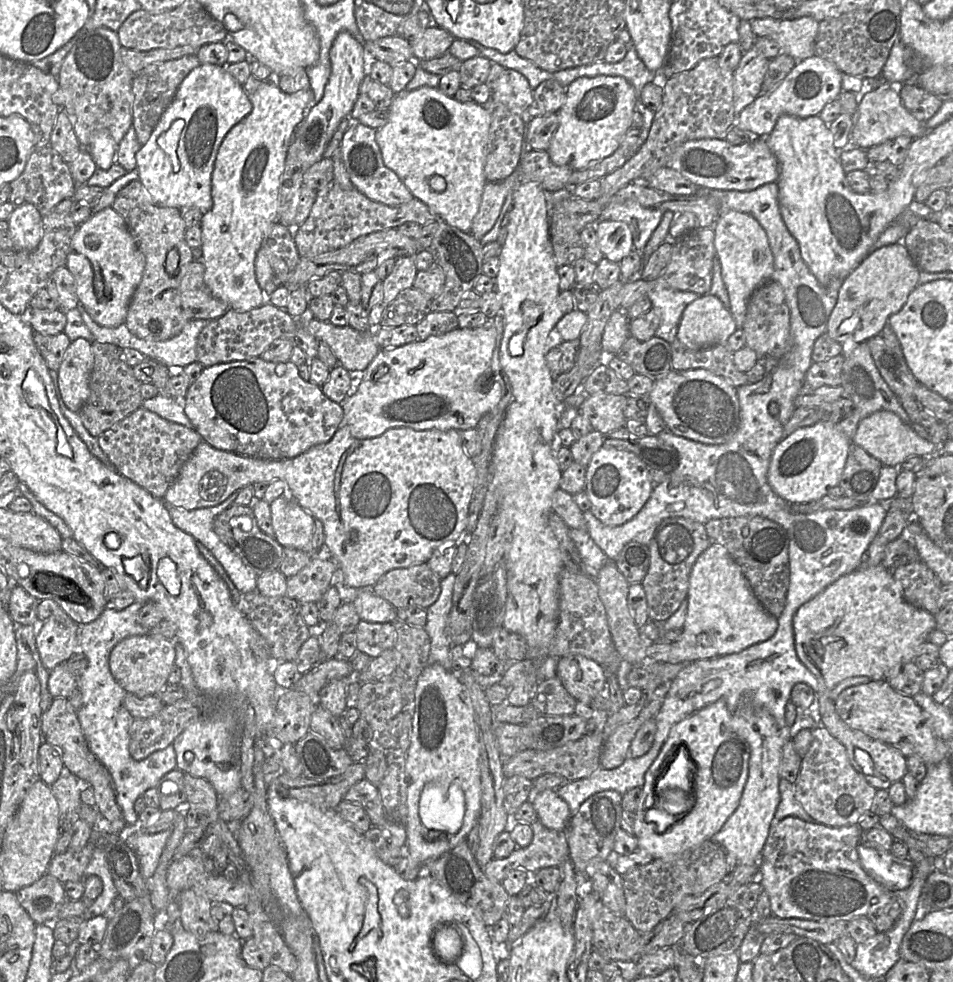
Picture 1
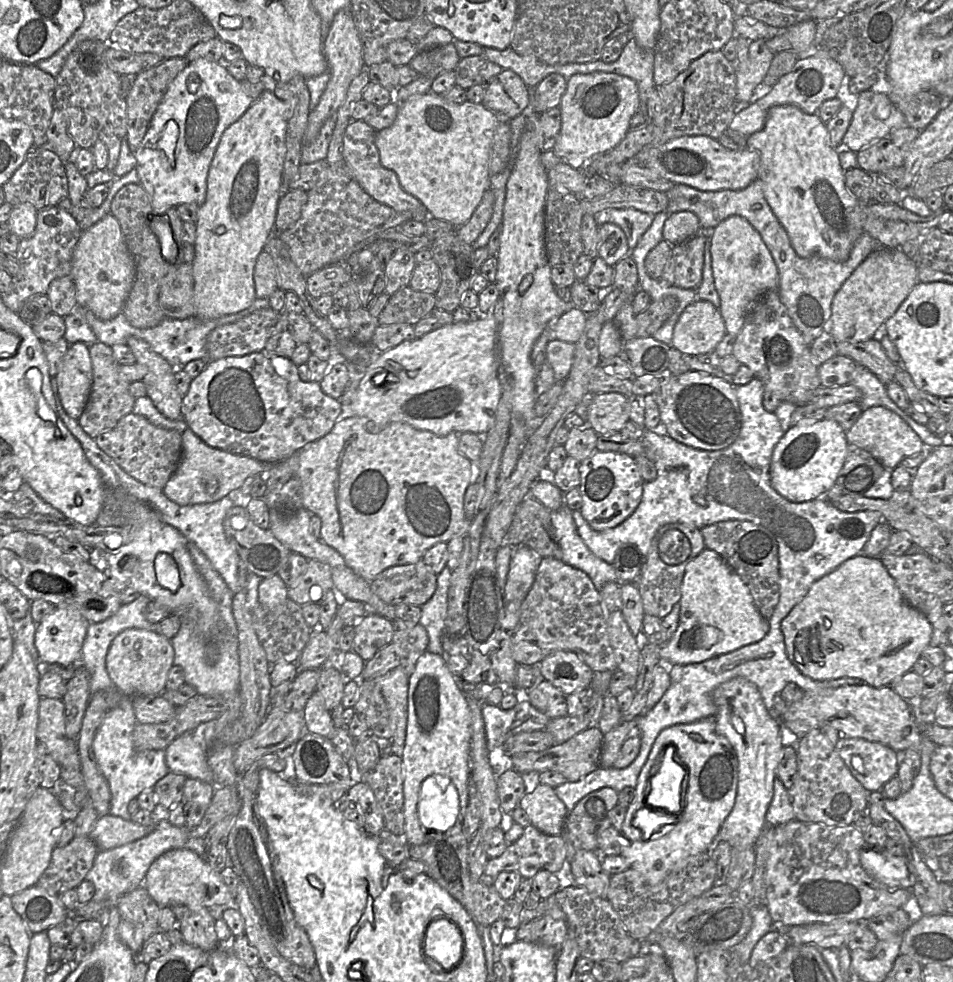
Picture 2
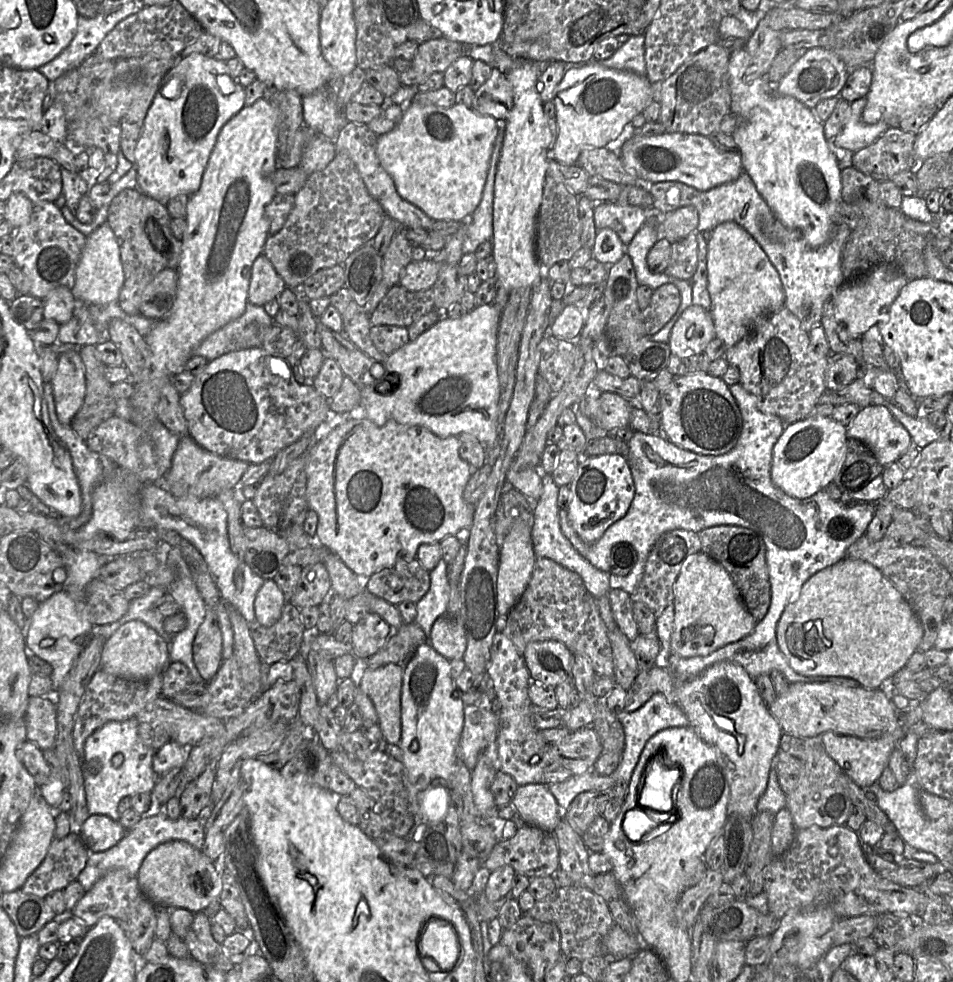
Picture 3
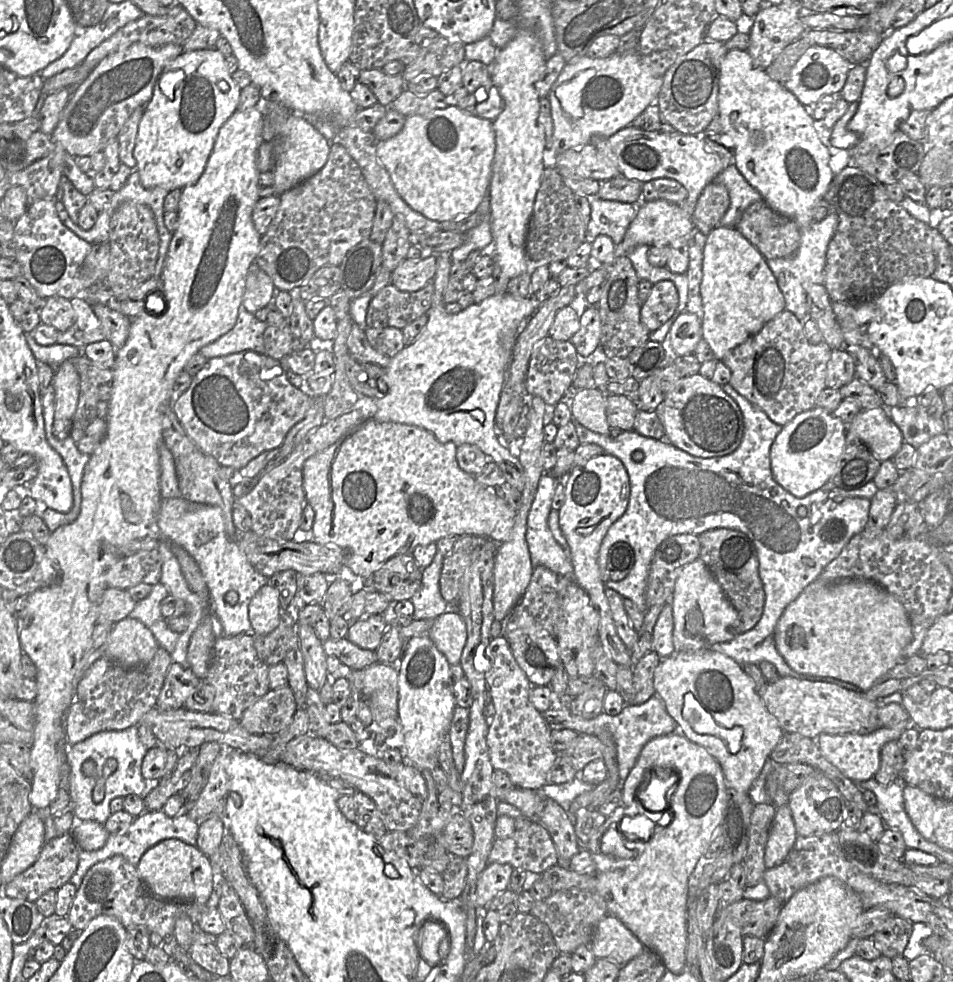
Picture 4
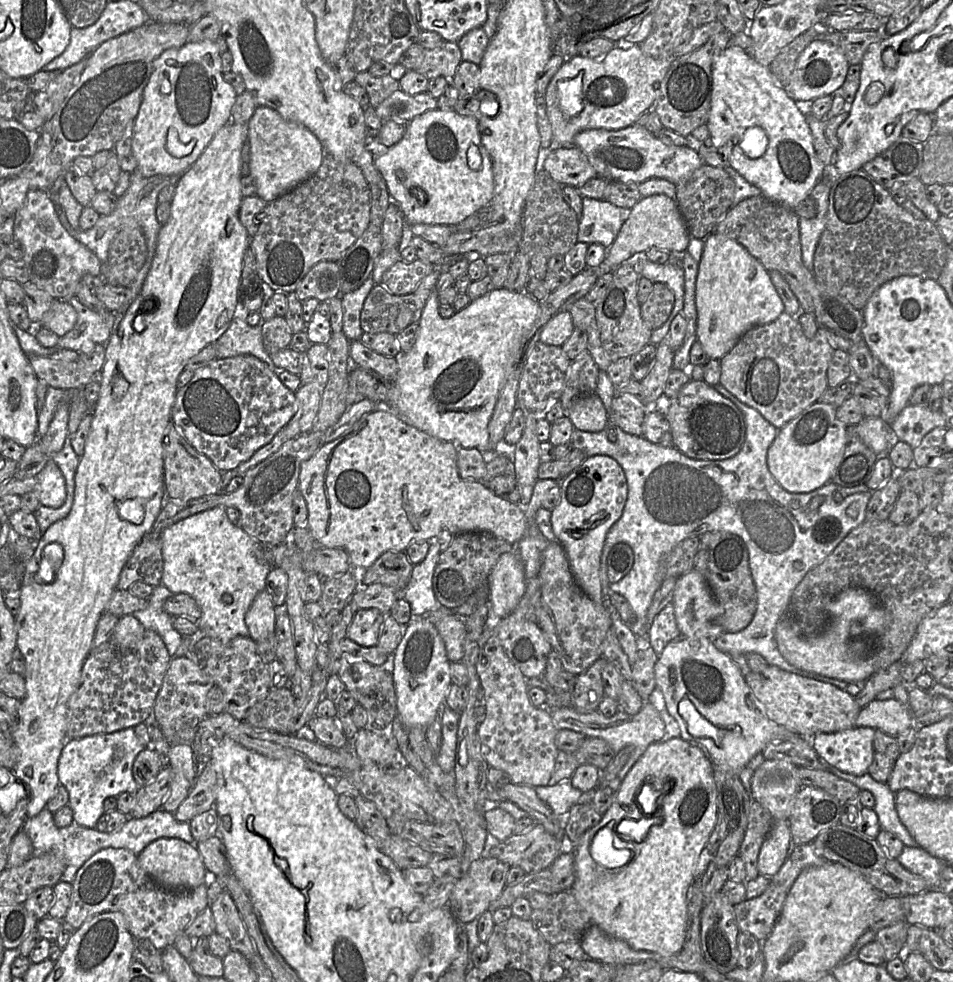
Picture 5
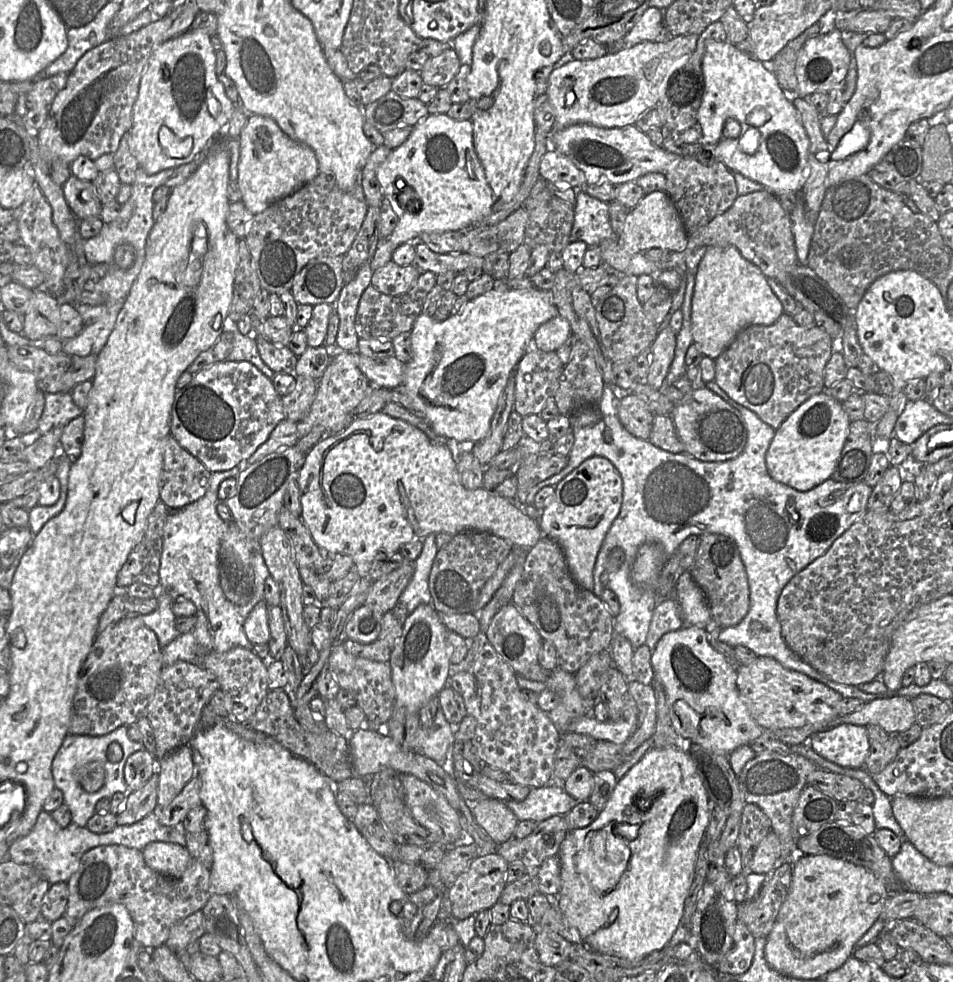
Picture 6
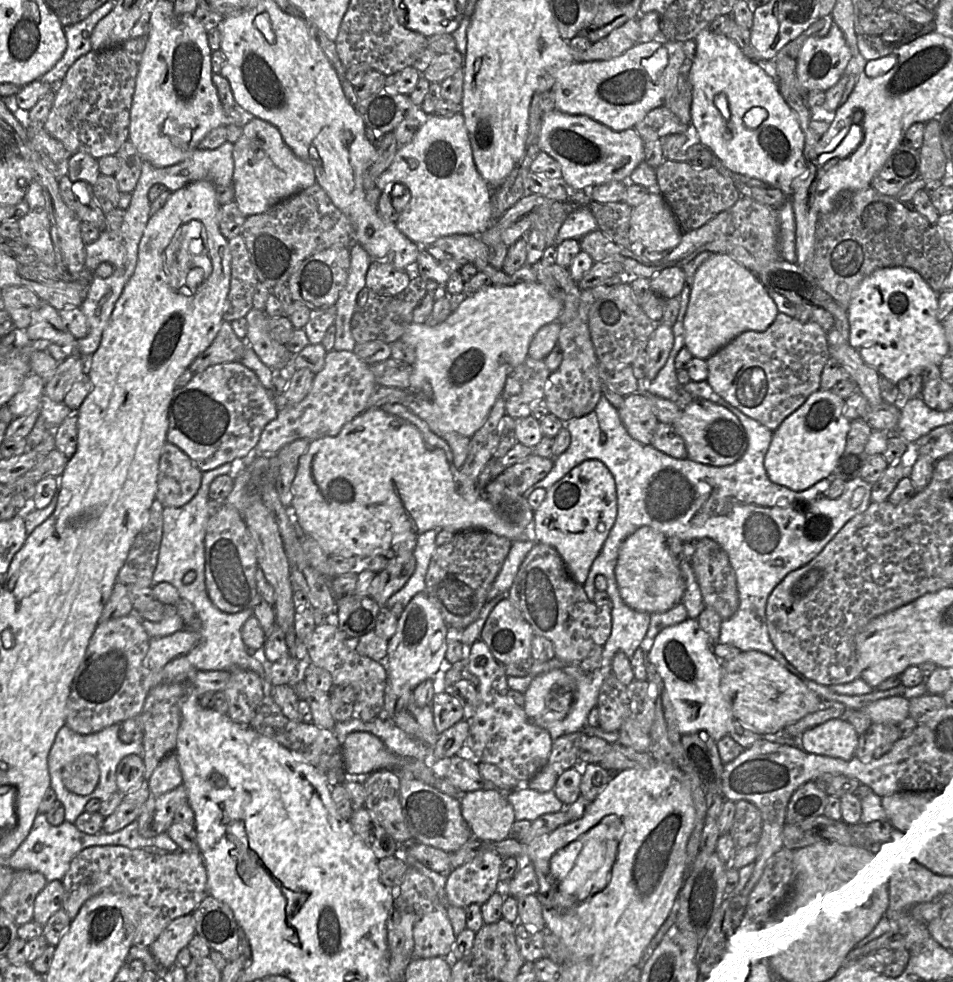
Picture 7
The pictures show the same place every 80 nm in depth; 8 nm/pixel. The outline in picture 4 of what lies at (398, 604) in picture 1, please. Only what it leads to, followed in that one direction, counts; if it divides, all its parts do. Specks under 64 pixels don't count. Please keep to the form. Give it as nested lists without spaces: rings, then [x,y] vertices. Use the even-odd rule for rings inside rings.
[[[403,554],[390,558],[367,578],[357,580],[362,587],[399,602],[410,600],[421,589],[423,569],[412,554]]]

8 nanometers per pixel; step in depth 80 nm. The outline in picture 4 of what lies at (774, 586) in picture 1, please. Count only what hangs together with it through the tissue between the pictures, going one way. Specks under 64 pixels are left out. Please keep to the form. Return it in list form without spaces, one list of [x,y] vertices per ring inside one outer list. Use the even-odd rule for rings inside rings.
[[[716,528],[698,535],[701,559],[739,615],[737,633],[751,630],[761,619],[765,604],[765,591],[759,575],[759,560],[753,541],[743,532],[729,528]]]

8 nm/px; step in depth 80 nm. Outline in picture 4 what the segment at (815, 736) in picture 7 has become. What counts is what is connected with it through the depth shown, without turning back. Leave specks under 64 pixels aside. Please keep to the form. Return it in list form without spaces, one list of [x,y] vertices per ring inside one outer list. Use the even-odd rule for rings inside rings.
[[[910,719],[890,727],[881,727],[872,733],[861,734],[820,734],[816,745],[821,754],[841,773],[853,782],[874,778],[881,763],[881,748],[890,741],[897,741],[902,732],[911,726]]]

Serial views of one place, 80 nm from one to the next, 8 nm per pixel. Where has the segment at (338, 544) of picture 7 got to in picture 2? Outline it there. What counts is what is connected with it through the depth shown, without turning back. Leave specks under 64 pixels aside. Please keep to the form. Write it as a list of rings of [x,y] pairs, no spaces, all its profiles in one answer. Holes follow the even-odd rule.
[[[346,412],[328,434],[308,443],[297,452],[298,469],[295,476],[301,483],[303,508],[321,518],[320,540],[336,550],[344,558],[349,568],[370,583],[386,569],[417,563],[422,560],[426,550],[437,543],[447,543],[455,536],[464,535],[469,520],[464,509],[464,495],[471,483],[473,465],[476,463],[470,461],[459,451],[459,433],[451,432],[446,436],[438,436],[431,431],[419,430],[401,422],[390,423],[379,432],[372,433],[367,429],[367,421],[365,418],[355,416],[352,412]]]

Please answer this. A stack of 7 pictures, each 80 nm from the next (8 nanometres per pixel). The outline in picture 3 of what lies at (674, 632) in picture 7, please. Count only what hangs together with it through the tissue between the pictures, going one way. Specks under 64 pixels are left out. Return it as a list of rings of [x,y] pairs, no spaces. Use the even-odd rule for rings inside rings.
[[[722,661],[686,682],[676,684],[673,680],[672,701],[683,710],[689,726],[706,743],[715,746],[731,764],[727,817],[738,815],[752,820],[757,813],[757,802],[766,790],[783,735],[779,723],[761,698],[754,679],[741,665]]]

